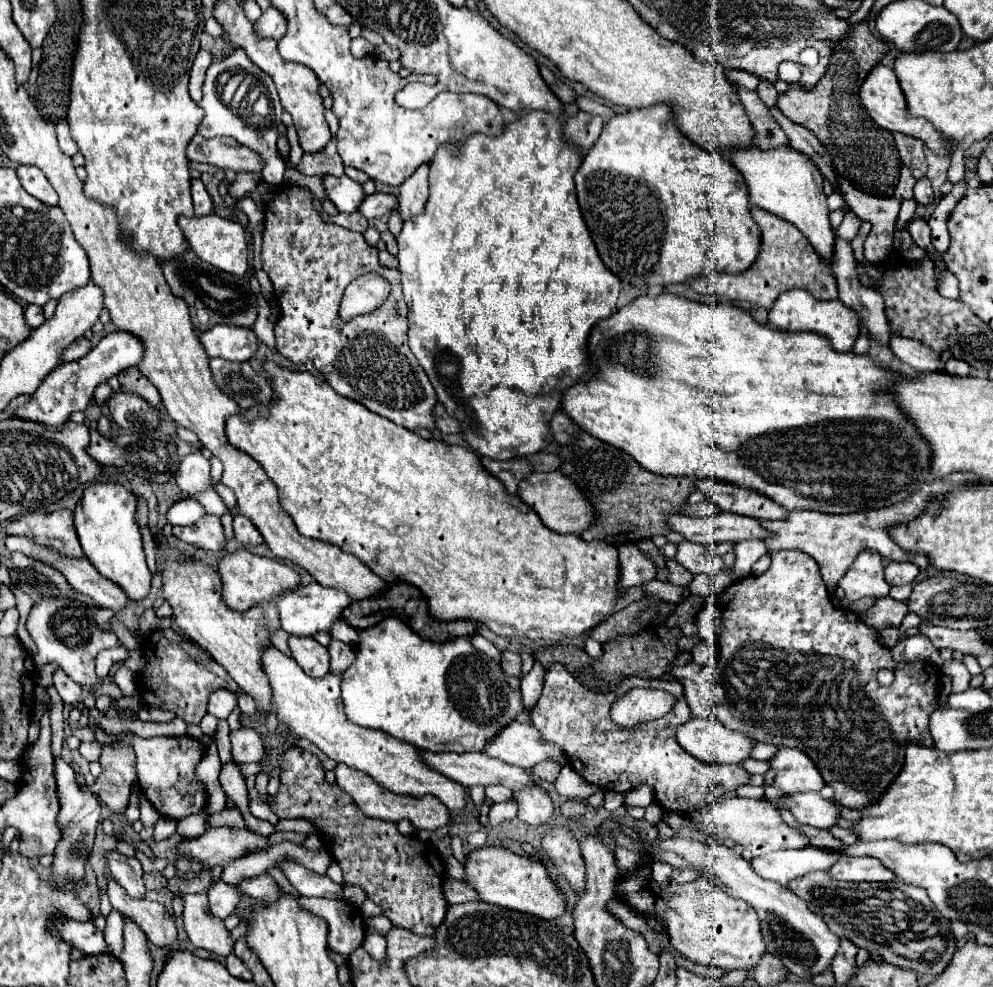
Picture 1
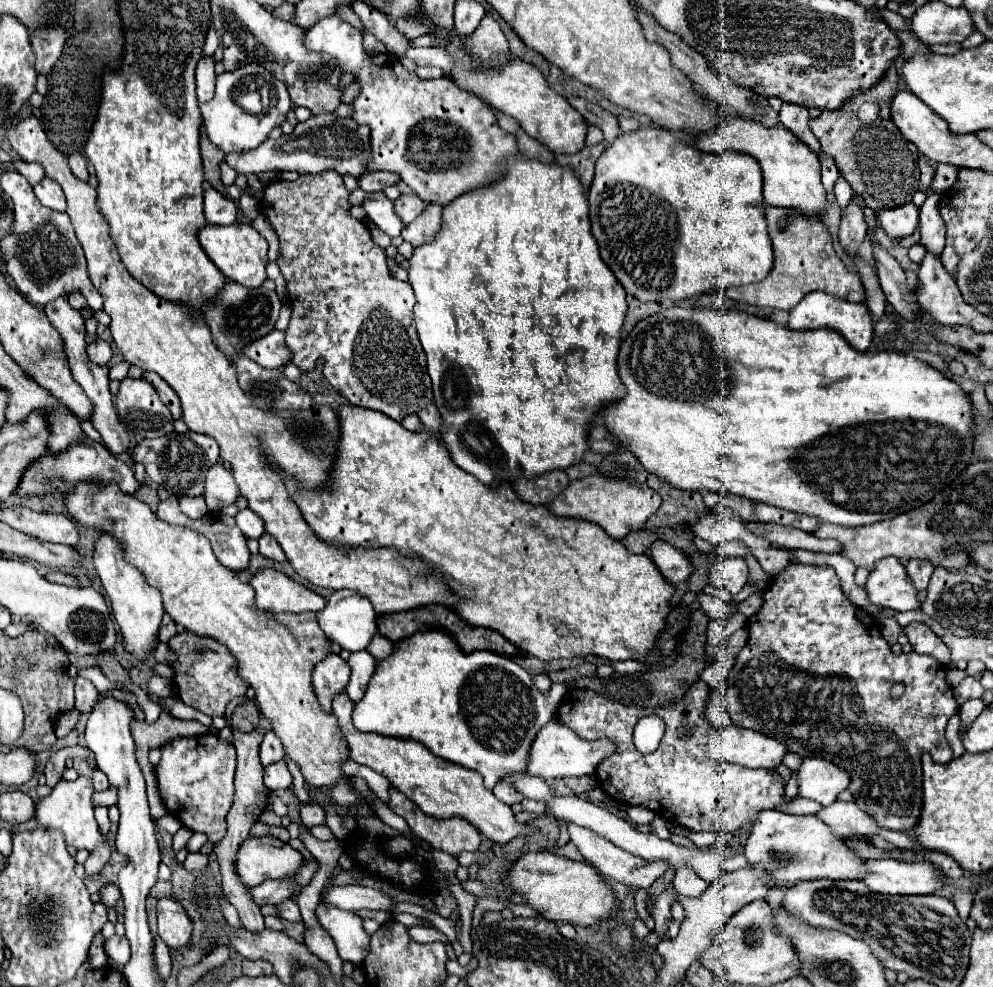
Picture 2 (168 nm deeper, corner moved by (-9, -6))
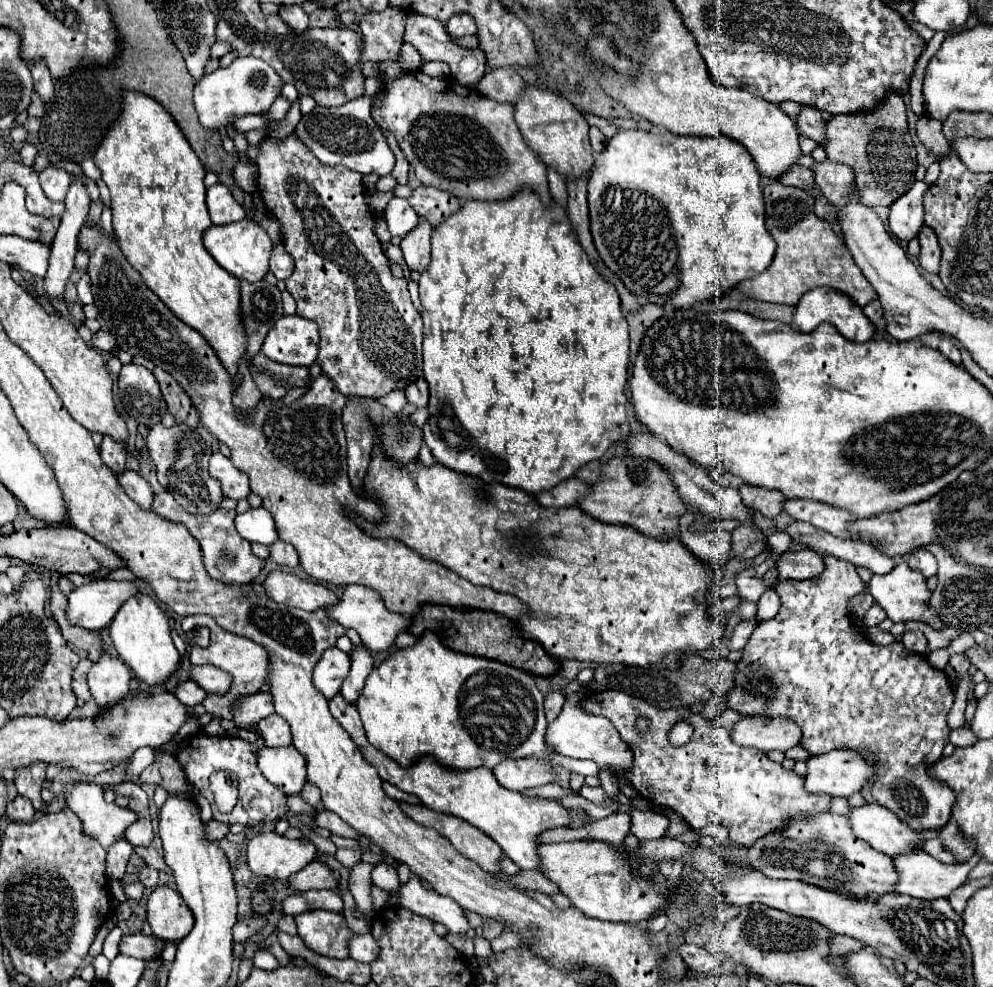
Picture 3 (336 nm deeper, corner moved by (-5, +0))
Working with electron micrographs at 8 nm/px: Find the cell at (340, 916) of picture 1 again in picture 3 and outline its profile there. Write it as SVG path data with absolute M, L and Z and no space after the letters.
M363 934L363 936L353 936L349 938L349 956L357 962L373 962L379 954L379 946L373 940L371 934Z

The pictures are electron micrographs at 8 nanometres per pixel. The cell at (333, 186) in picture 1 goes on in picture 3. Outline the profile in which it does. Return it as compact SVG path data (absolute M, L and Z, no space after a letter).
M391 198L383 210L383 216L389 226L389 232L399 238L403 238L419 222L419 216L405 198Z

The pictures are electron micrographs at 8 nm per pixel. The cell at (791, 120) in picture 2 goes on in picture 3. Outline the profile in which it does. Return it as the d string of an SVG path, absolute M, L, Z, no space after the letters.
M801 106L799 116L797 116L797 128L799 128L801 136L811 138L811 140L821 144L825 140L823 126L825 126L825 120L823 120L823 116L821 116L821 112L817 108Z

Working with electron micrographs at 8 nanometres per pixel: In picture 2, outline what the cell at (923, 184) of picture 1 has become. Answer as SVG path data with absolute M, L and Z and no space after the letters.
M929 194L925 204L921 206L919 230L921 230L919 244L925 246L927 252L931 252L933 256L941 256L945 246L945 222L939 214L939 194Z

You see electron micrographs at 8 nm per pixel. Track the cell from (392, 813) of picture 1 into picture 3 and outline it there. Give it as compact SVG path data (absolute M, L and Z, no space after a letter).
M399 802L399 806L417 824L433 828L443 838L449 838L451 846L455 846L455 850L459 854L477 862L483 870L489 870L489 872L499 870L499 858L501 858L503 850L497 846L497 842L493 842L487 834L483 834L481 830L477 830L469 822L465 822L457 816L433 812L423 804Z

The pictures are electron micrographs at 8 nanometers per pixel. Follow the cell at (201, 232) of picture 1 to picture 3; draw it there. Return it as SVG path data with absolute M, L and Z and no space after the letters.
M241 220L237 224L223 224L223 226L211 226L203 234L203 242L207 252L215 258L215 262L225 268L229 274L233 274L239 280L247 282L259 282L267 270L269 270L269 256L273 242L269 234L253 220Z

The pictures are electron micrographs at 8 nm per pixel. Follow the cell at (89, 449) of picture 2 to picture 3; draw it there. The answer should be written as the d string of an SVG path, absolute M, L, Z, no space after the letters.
M123 470L121 474L117 474L117 480L119 484L125 488L127 496L137 500L143 508L151 510L151 502L153 502L153 492L147 484L145 478L141 478L135 470Z

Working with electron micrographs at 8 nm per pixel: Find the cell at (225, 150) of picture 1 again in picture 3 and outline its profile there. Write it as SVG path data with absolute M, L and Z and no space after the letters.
M369 96L355 98L355 100L351 100L351 102L347 102L347 104L339 106L339 108L333 108L333 106L315 106L313 112L307 114L307 116L303 116L301 122L297 124L295 136L325 166L345 166L345 168L361 172L361 174L375 172L379 176L387 176L393 170L393 166L395 166L395 154L389 148L387 138L383 136L383 132L379 130L379 126L373 122L369 110L371 110L371 98Z

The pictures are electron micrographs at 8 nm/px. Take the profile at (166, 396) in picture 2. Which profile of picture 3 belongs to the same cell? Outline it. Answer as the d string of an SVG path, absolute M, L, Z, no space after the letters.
M161 368L153 370L153 376L159 382L159 388L163 392L163 398L167 402L169 412L175 416L177 424L185 424L185 426L199 426L199 418L197 418L197 410L193 410L193 404L189 402L189 396L181 390L181 386L177 386L177 382L173 380L171 374L167 374Z

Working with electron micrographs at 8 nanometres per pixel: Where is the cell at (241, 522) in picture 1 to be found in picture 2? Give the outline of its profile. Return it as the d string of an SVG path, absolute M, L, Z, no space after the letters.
M269 534L261 536L261 540L259 540L259 552L261 552L263 556L275 560L275 562L285 562L285 560L287 560L287 556L285 556L285 552L281 550L281 546L277 544L277 540L275 540L273 536L269 536Z

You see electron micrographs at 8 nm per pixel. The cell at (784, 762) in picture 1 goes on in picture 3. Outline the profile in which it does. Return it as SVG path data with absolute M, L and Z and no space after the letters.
M831 750L807 760L805 790L829 796L851 796L859 792L873 772L853 750Z

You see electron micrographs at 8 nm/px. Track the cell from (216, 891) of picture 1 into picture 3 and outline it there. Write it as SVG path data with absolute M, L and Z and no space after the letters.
M311 862L307 864L301 872L289 876L285 880L285 884L293 890L293 892L307 892L307 890L325 890L325 888L335 888L337 878L331 874L327 864L321 862Z

